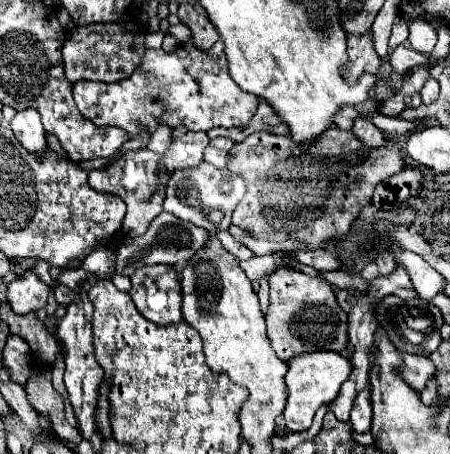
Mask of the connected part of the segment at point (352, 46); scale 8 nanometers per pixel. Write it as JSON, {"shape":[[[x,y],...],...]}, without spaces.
{"shape":[[[371,31],[361,37],[347,37],[347,57],[349,65],[345,65],[345,81],[349,81],[349,85],[353,85],[361,73],[377,73],[381,59],[371,45]]]}

